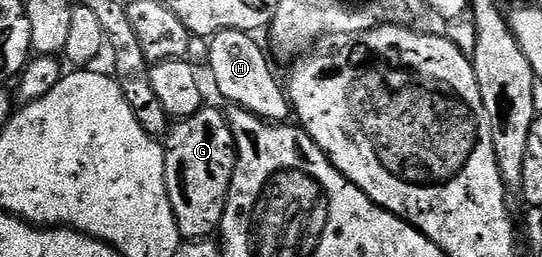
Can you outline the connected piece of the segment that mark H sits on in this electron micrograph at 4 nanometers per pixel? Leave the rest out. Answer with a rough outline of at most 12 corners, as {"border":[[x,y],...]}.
{"border":[[215,33],[206,69],[228,103],[287,122],[285,86],[253,34]]}

